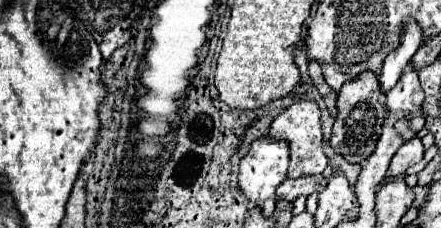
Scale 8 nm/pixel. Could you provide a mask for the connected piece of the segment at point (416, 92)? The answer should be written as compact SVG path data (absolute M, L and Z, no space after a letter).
M408 65L400 77L400 81L386 93L386 113L412 111L412 129L418 133L425 126L425 120L420 113L424 101L424 93L418 81L418 71Z

